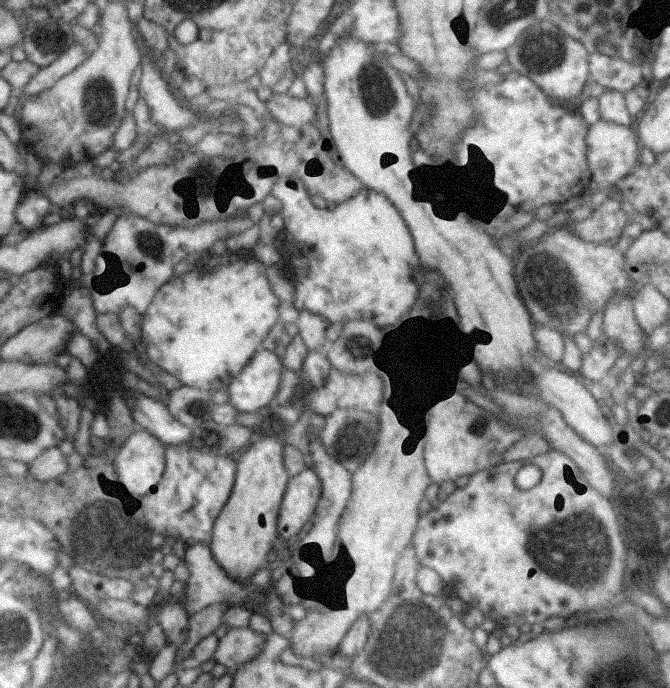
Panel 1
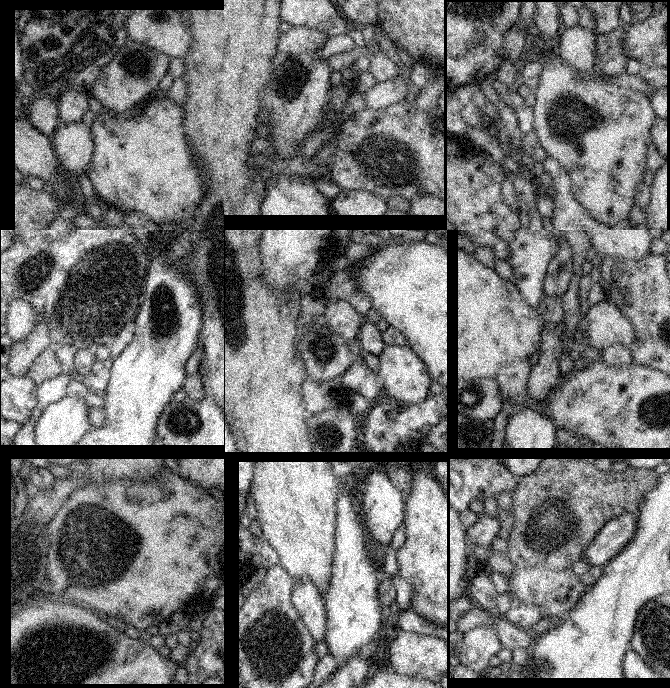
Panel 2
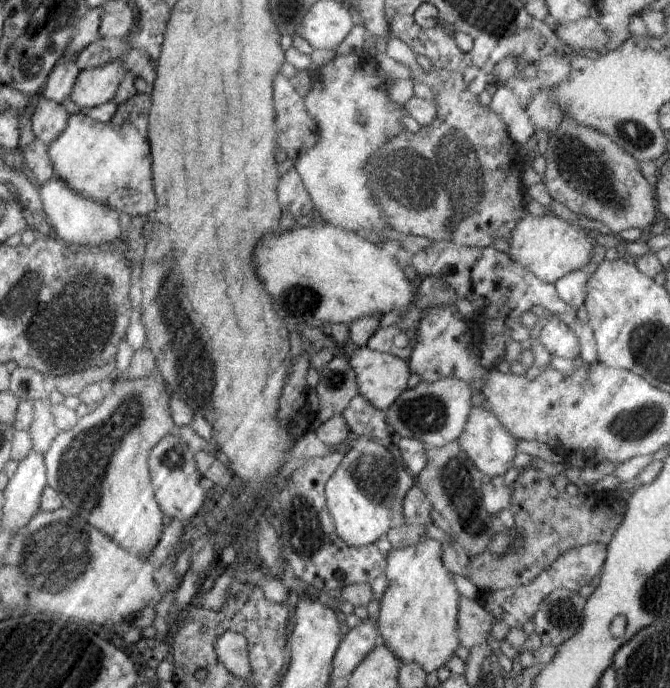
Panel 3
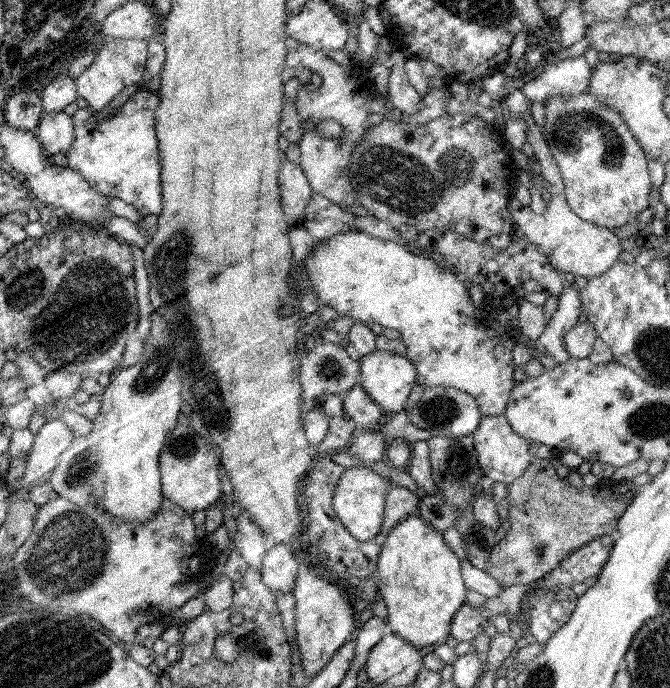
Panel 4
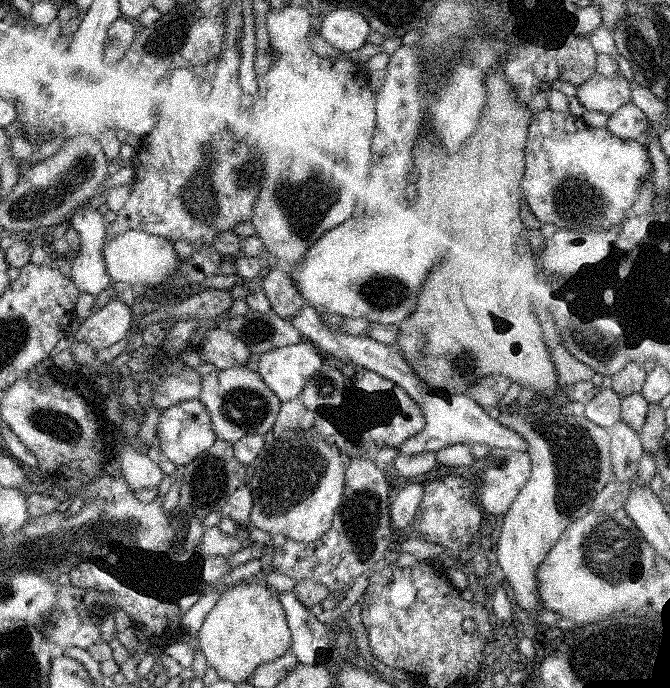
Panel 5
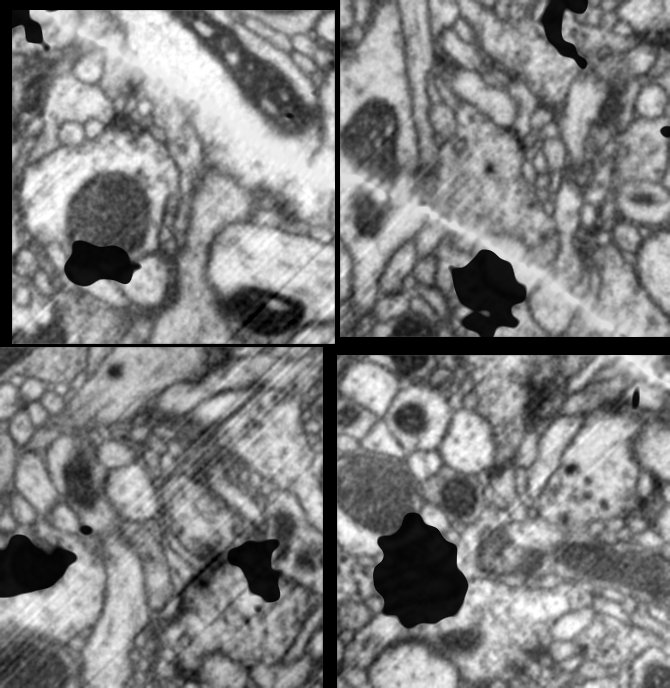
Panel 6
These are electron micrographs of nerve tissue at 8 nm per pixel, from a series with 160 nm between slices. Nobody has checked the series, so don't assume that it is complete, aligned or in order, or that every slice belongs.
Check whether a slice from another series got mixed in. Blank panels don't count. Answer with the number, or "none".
none

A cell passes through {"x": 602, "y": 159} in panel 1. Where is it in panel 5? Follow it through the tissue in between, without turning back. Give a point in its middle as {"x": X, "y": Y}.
{"x": 628, "y": 123}

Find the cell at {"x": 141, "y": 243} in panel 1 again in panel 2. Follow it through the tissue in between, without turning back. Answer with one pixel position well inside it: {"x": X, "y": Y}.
{"x": 534, "y": 247}

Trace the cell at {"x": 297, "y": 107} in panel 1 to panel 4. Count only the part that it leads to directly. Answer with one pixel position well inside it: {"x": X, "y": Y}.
{"x": 401, "y": 92}

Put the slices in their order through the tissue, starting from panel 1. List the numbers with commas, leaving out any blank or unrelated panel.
1, 2, 4, 3, 5, 6

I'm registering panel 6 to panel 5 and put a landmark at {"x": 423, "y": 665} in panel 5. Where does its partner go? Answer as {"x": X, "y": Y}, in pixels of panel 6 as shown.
{"x": 233, "y": 676}

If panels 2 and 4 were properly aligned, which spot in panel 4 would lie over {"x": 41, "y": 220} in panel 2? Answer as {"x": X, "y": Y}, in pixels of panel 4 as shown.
{"x": 26, "y": 210}

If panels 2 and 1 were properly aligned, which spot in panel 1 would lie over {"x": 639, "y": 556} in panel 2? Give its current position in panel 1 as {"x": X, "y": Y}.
{"x": 33, "y": 567}

